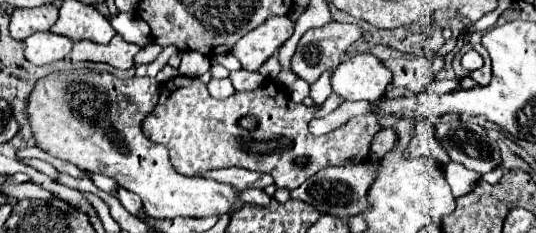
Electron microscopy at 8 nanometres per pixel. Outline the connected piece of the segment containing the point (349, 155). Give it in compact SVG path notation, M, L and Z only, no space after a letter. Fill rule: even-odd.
M178 75L162 85L156 107L142 121L142 131L150 141L168 149L172 167L182 175L198 175L220 167L242 167L270 173L276 179L276 187L296 189L328 165L366 161L370 141L380 131L376 115L360 115L316 137L308 131L308 123L320 109L318 105L306 107L304 103L294 103L288 87L272 79L266 79L266 85L256 91L236 91L228 99L214 99L206 83L198 77ZM244 115L254 115L258 127L252 131L242 129L238 121ZM298 157L304 157L306 163L298 165Z

